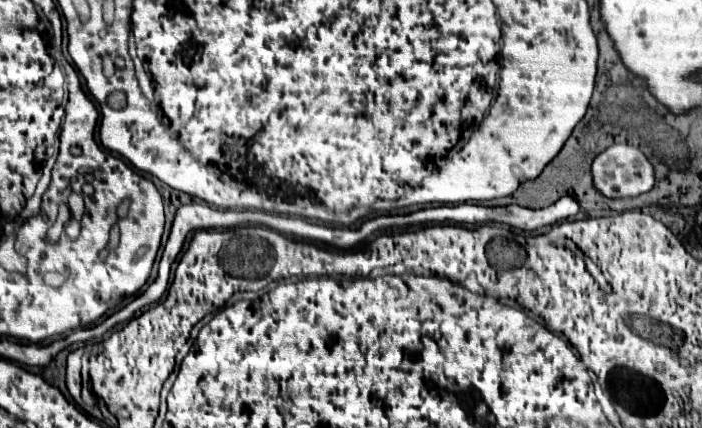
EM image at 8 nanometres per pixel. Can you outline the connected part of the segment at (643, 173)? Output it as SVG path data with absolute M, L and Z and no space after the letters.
M611 145L603 153L599 153L591 163L591 179L593 179L593 189L607 199L637 197L651 191L655 185L653 165L641 153L641 149L633 145Z

